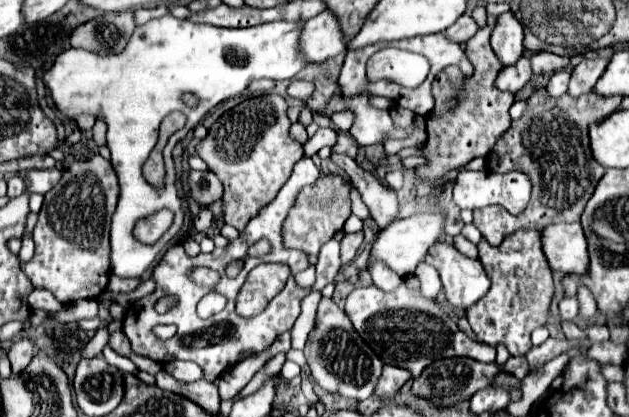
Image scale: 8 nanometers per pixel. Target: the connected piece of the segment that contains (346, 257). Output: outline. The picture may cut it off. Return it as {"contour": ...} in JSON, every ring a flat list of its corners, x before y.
{"contour":[[363,231,343,237,343,241,341,241,341,261,343,261,343,265,347,265,355,259,361,243,363,243]]}

